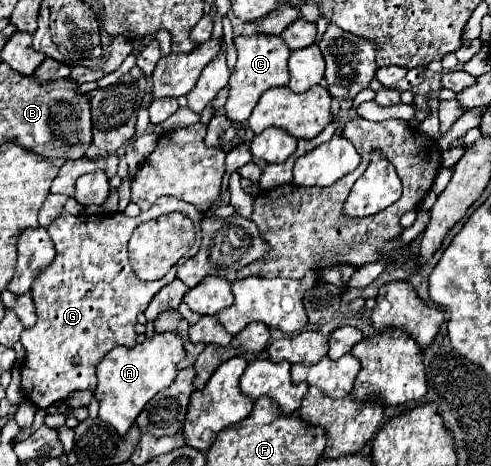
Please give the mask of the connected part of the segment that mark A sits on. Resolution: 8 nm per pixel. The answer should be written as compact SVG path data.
M156 332L152 338L146 338L142 344L136 344L134 348L118 346L102 358L102 362L96 368L98 374L98 388L96 388L96 400L100 404L98 416L112 424L118 434L126 434L128 428L134 424L136 416L142 412L144 404L160 390L168 388L176 378L176 364L184 358L184 346L182 338L178 338L174 332Z

